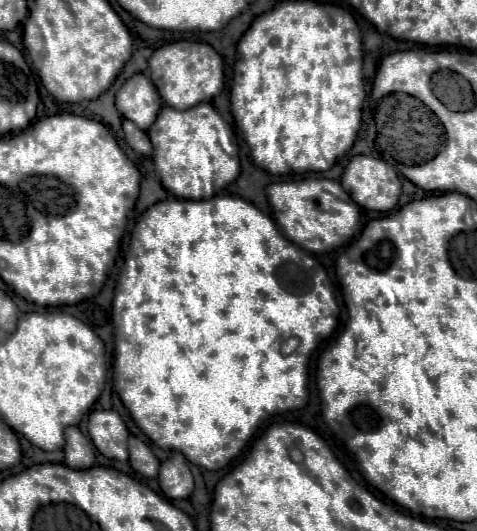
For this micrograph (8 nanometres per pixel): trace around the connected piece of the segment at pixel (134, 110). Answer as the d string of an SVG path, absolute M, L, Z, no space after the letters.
M138 72L132 78L128 78L118 90L116 108L140 130L148 130L152 120L156 120L158 110L162 108L162 100L152 80Z

